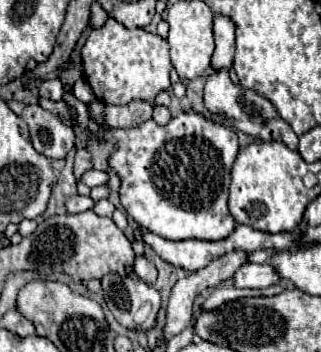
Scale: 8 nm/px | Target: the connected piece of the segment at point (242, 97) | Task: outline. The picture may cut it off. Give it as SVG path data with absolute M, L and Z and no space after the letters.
M219 69L219 71L211 71L207 75L207 83L205 83L205 107L211 111L211 113L217 113L217 115L223 115L225 119L229 119L233 123L235 129L247 133L247 135L253 135L257 139L263 139L263 141L281 141L285 143L289 149L297 149L297 135L293 133L293 129L283 121L279 119L277 111L273 109L273 105L257 95L255 91L245 91L241 85L233 85L231 79L229 79L229 71L227 69Z

